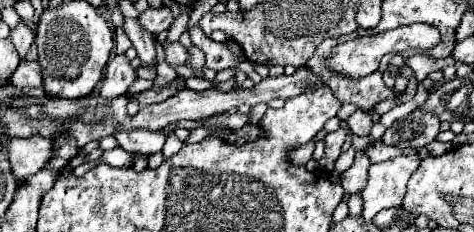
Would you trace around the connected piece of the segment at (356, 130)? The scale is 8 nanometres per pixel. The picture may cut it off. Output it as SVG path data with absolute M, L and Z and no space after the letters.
M356 109L356 113L352 113L352 115L350 115L348 125L350 125L350 131L352 131L354 135L364 137L364 135L368 135L368 133L370 133L370 129L372 129L372 125L374 125L374 123L372 123L372 119L370 119L370 115L368 115L366 111Z

